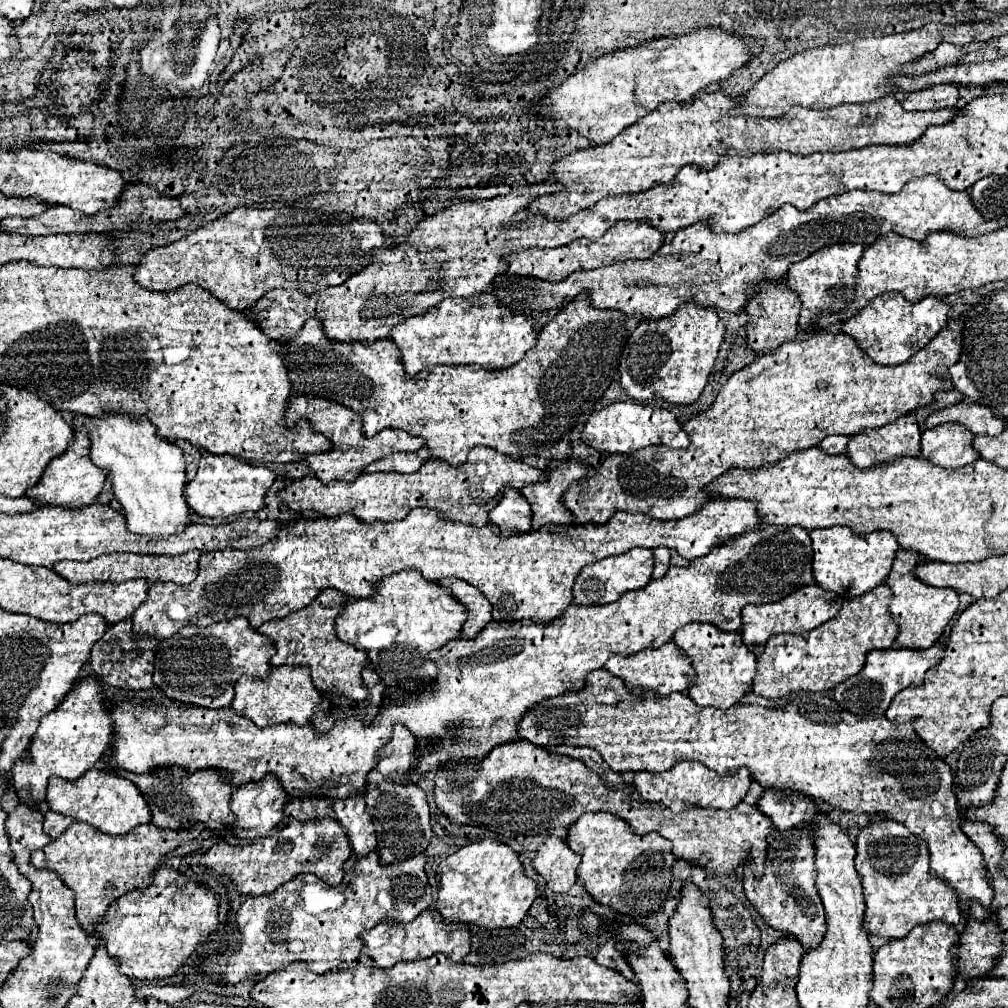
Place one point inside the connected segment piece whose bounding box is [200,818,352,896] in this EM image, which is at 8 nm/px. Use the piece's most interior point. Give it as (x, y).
(320, 846)

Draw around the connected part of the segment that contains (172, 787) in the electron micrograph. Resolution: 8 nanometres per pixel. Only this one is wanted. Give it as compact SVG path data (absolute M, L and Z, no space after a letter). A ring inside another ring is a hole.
M102 754L102 762L118 776L128 778L136 784L146 804L150 806L152 822L160 828L190 828L192 824L202 822L210 830L224 830L230 828L236 820L236 816L230 810L230 796L234 792L234 786L228 782L228 776L220 776L216 770L206 768L194 774L186 774L186 770L180 766L158 766L156 770L134 774L118 768L110 754Z

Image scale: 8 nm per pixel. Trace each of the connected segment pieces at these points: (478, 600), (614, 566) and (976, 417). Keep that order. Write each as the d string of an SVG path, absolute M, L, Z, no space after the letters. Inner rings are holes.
M442 578L438 584L448 588L452 592L452 596L456 596L468 610L468 620L466 620L460 636L474 638L480 630L486 628L486 624L492 620L492 606L478 588L470 586L468 582L456 580L456 578Z
M634 548L620 556L608 556L594 564L588 564L574 582L574 602L586 606L616 602L624 592L644 588L652 578L652 570L654 570L654 558L652 550L648 548Z
M960 402L956 406L948 406L944 410L932 412L926 418L924 428L934 428L944 422L958 422L968 426L970 432L974 434L988 434L988 436L998 436L1006 428L1004 418L988 410L988 406L982 406L976 402Z

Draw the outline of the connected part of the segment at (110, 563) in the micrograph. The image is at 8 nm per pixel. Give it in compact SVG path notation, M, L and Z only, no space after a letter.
M192 550L182 556L144 556L144 554L104 554L100 558L94 558L90 562L56 562L52 570L66 578L72 584L90 584L90 582L126 582L134 578L144 578L150 584L156 580L170 580L176 584L190 584L198 574L198 558L200 552Z

